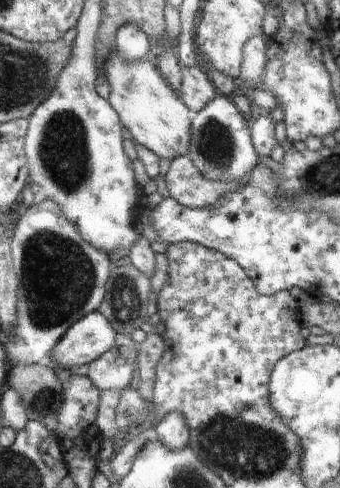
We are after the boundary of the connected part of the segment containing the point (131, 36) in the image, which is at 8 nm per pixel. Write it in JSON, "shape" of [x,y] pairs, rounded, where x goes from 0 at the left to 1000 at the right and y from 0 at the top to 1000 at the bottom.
{"shape":[[[365,47],[347,55],[335,102],[376,125],[406,125],[432,117],[441,105],[435,86],[429,68],[400,47]]]}

